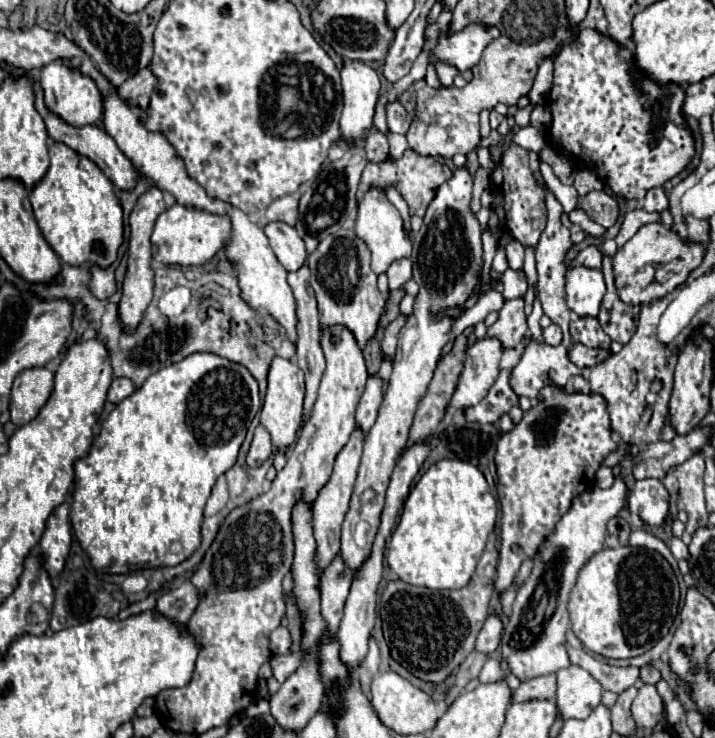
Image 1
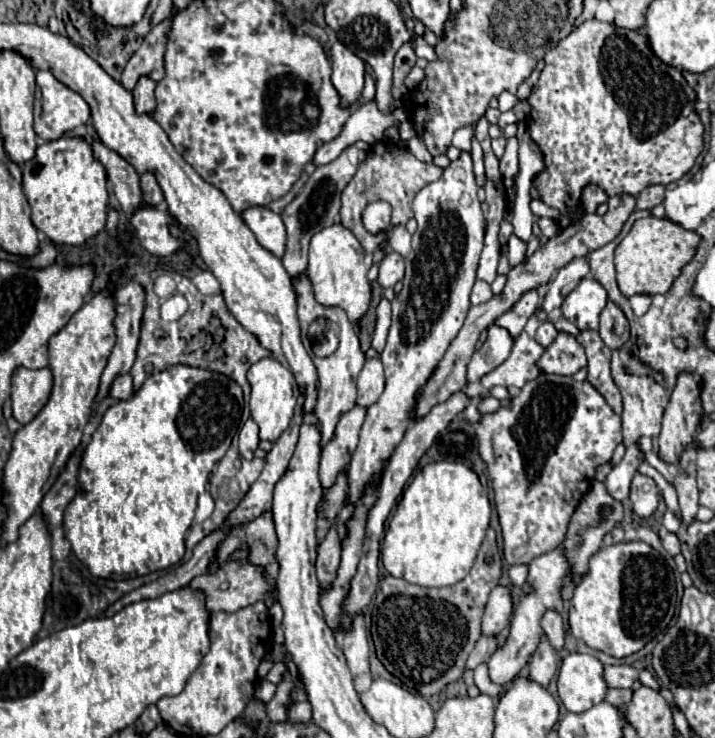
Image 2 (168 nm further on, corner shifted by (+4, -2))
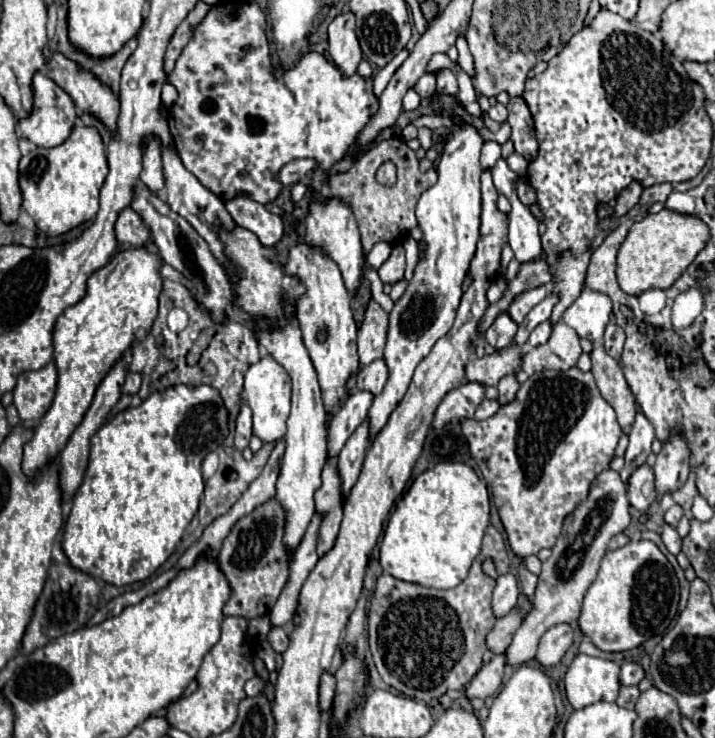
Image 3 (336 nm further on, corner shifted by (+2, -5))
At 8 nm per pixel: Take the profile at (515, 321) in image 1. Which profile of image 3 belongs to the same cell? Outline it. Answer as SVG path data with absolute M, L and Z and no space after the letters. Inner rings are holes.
M538 286L538 288L532 288L532 290L526 290L526 292L518 294L518 296L512 300L510 308L508 308L512 320L520 324L520 322L526 318L526 314L530 312L530 308L534 308L540 300L544 300L546 294L548 294L546 286Z

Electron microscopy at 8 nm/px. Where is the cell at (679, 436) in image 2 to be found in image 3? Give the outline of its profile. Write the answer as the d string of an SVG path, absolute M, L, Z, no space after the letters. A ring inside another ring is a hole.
M678 434L670 436L670 440L664 444L664 448L658 454L656 464L652 468L656 492L670 494L686 482L688 470L690 470L688 458L690 458L690 450L688 450L684 438Z

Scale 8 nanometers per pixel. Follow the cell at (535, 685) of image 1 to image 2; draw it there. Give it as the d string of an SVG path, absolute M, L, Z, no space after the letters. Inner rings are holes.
M544 637L540 641L540 647L534 653L532 661L528 663L528 679L534 683L540 683L542 687L548 687L548 683L556 675L556 669L558 669L558 655L550 647L548 639Z

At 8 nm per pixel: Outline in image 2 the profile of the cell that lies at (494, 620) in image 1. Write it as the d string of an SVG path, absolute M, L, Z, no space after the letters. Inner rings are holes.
M494 587L482 617L482 635L496 637L504 627L508 627L512 615L512 597L506 587Z

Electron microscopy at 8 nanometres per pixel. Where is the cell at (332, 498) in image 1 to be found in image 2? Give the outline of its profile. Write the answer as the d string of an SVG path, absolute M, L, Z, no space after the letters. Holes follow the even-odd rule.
M356 405L352 411L348 411L336 427L336 437L322 449L322 459L320 459L322 489L332 487L340 471L348 469L352 451L356 451L356 445L358 445L358 435L360 435L364 417L366 417L364 407Z

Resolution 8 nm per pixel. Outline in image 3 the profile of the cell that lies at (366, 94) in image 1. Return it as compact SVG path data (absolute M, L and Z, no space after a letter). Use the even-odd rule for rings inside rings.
M350 10L338 14L328 26L328 44L334 64L344 72L344 76L356 74L358 62L362 60L362 50L356 36L354 14Z

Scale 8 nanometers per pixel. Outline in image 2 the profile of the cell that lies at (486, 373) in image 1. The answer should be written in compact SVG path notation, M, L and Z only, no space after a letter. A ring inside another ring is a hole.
M490 325L488 327L488 339L484 345L472 355L468 363L468 381L480 381L486 373L496 369L500 363L506 361L512 349L512 337L506 329Z

